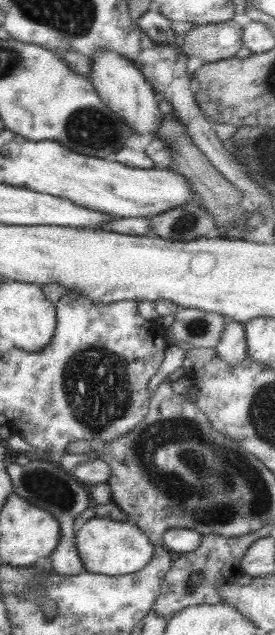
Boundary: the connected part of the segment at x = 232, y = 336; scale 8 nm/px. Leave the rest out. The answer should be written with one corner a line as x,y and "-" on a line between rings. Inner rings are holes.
225,317
225,328
221,340
217,343
216,356
225,364
237,366
247,359
247,345
244,333
244,325
236,323

